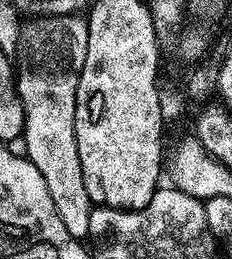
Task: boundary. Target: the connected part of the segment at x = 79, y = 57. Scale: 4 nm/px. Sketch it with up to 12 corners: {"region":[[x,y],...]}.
{"region":[[41,20],[17,83],[27,160],[60,226],[88,237],[74,133],[88,25]]}

